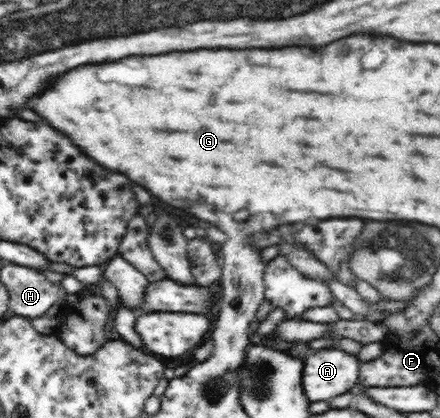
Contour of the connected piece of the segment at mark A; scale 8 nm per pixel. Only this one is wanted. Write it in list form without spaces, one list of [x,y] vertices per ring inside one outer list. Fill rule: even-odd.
[[[328,348],[306,352],[304,356],[304,394],[312,402],[336,398],[358,385],[359,359],[342,350]]]

